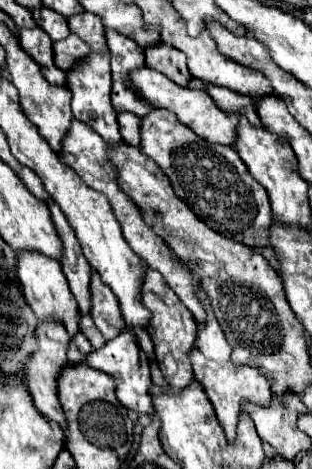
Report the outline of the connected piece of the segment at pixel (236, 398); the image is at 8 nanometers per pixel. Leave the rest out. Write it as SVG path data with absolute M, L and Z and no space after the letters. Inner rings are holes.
M199 291L199 297L203 299L205 307L207 307L207 325L199 325L199 335L197 335L197 347L189 353L195 375L199 379L199 383L203 385L209 401L215 407L217 419L227 435L227 441L233 443L235 435L237 435L237 423L239 423L239 415L241 415L241 405L243 403L255 403L255 405L263 405L269 407L271 403L271 389L269 389L269 381L259 373L259 369L253 369L249 365L235 365L231 361L231 347L223 337L223 331L211 311L211 305L207 301L205 291Z

